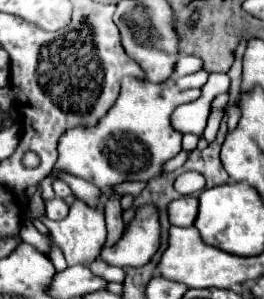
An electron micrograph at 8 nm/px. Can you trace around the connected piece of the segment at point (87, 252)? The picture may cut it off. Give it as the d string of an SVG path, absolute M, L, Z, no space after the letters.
M122 183L122 185L114 185L114 187L106 187L102 189L100 197L98 197L98 205L96 207L88 207L82 199L76 199L70 205L70 213L66 219L56 221L56 223L46 223L46 227L50 229L52 239L56 241L56 245L62 249L68 265L76 265L76 263L90 263L100 255L100 249L104 245L106 239L106 223L104 223L104 205L112 199L112 195L132 195L136 197L140 191L144 189L144 183Z

